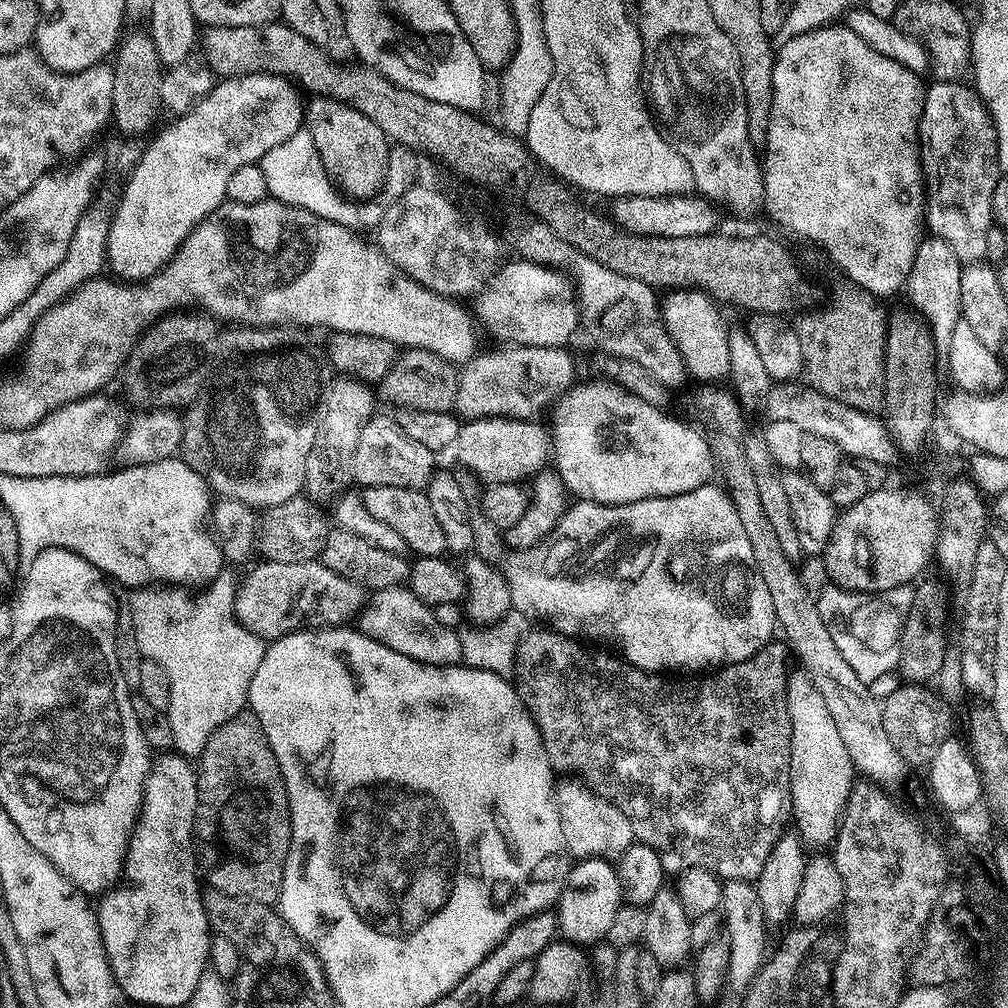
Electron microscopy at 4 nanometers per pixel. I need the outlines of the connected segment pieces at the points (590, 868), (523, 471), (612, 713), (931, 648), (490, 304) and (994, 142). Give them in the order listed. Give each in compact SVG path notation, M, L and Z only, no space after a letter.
M582 860L573 863L568 869L568 881L560 893L555 909L558 932L567 943L577 946L595 946L607 937L610 922L618 914L622 897L615 867L609 861Z
M489 416L486 420L461 423L454 445L456 460L478 479L489 484L520 484L524 479L545 471L550 460L550 432L535 419L509 420L507 416Z
M528 630L520 638L519 644L516 648L516 660L514 671L514 687L520 701L526 706L526 710L532 716L532 721L538 726L540 731L540 744L546 750L546 758L550 758L550 766L553 773L560 774L560 772L573 772L573 777L579 778L592 791L598 793L602 798L606 798L614 806L618 806L618 810L622 810L622 814L626 814L626 818L630 818L632 823L633 837L639 843L650 846L650 850L654 850L658 854L658 858L662 858L662 866L665 873L679 874L685 872L688 868L705 868L711 872L715 872L720 877L721 881L725 880L746 880L755 882L762 874L762 866L766 866L766 858L770 858L770 850L774 850L774 846L780 841L781 836L785 835L787 826L789 827L792 820L792 787L790 786L790 738L792 737L792 719L788 713L788 678L790 669L788 669L788 660L790 661L790 649L787 643L769 642L762 650L758 650L750 658L746 658L746 662L738 662L737 664L725 664L723 668L718 668L709 671L701 680L664 680L663 675L645 672L643 667L637 666L635 663L629 662L619 655L613 654L608 650L600 650L604 652L595 652L587 643L581 642L579 639L564 636L562 633L555 630L547 630L548 632L534 632Z
M921 579L919 583L913 587L912 593L914 594L914 602L906 614L904 629L900 635L900 662L898 672L899 675L904 675L903 679L909 684L924 684L935 678L938 674L938 670L942 670L942 658L944 657L945 650L950 647L950 640L948 640L949 589L946 587L943 579L923 580L924 579Z
M516 258L513 264L505 263L495 272L491 280L475 293L476 310L474 320L493 336L496 342L507 342L512 346L542 346L543 348L564 348L567 340L578 332L578 301L576 290L571 280L555 268L544 264L532 264L529 260Z
M955 80L927 85L920 115L920 161L926 181L926 228L942 238L962 262L980 262L986 254L986 233L994 227L994 186L1002 175L996 124L975 87Z

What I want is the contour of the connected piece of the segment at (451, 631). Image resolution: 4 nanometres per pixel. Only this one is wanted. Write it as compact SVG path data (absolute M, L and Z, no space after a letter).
M407 586L375 589L360 608L359 618L359 632L374 638L374 642L382 642L382 646L390 646L390 650L398 650L398 654L406 654L406 658L434 666L450 666L462 661L457 629L442 626L442 622L434 618L432 608L423 604Z

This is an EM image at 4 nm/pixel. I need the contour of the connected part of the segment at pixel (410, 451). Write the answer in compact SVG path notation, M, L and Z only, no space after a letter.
M373 414L366 426L362 426L362 434L356 447L356 466L352 470L353 481L364 488L402 486L427 489L437 467L437 457L430 450L426 450L422 442L414 442L414 438L410 438L410 434L406 434L395 415L380 415Z

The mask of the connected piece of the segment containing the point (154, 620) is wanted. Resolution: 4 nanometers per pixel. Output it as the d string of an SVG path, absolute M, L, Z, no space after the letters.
M221 570L211 584L199 593L201 596L197 604L187 600L183 596L185 593L174 586L138 588L129 595L132 597L128 600L127 619L132 625L141 657L158 662L170 678L170 702L166 711L170 718L170 730L174 734L175 751L185 758L199 758L206 742L210 742L210 734L245 711L250 682L254 682L258 662L262 662L265 641L236 621L234 602L237 587L237 577L232 577L228 570Z

